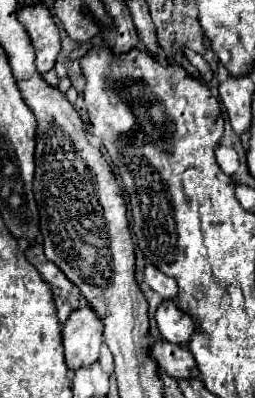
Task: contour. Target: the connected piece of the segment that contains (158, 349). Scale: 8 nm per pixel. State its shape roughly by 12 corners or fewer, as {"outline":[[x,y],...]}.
{"outline":[[159,339],[149,355],[173,379],[199,377],[185,345]]}

